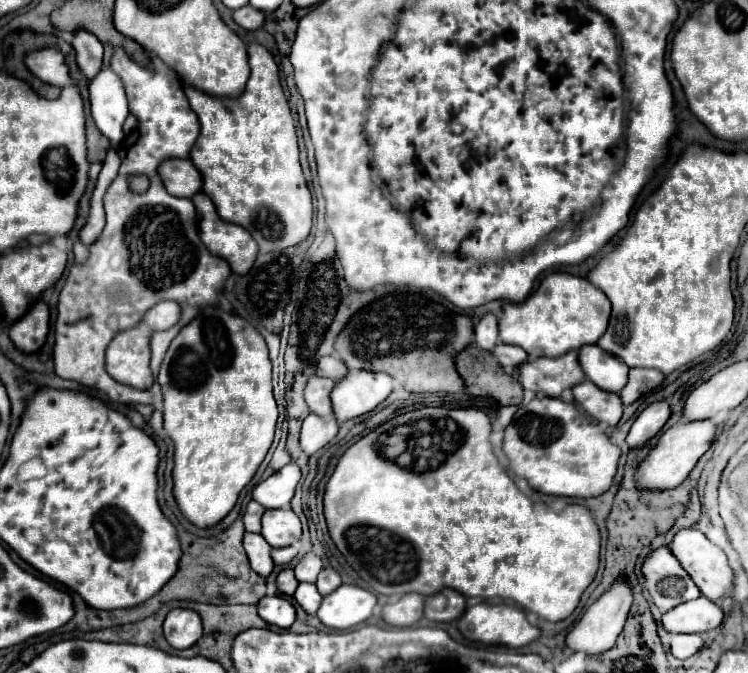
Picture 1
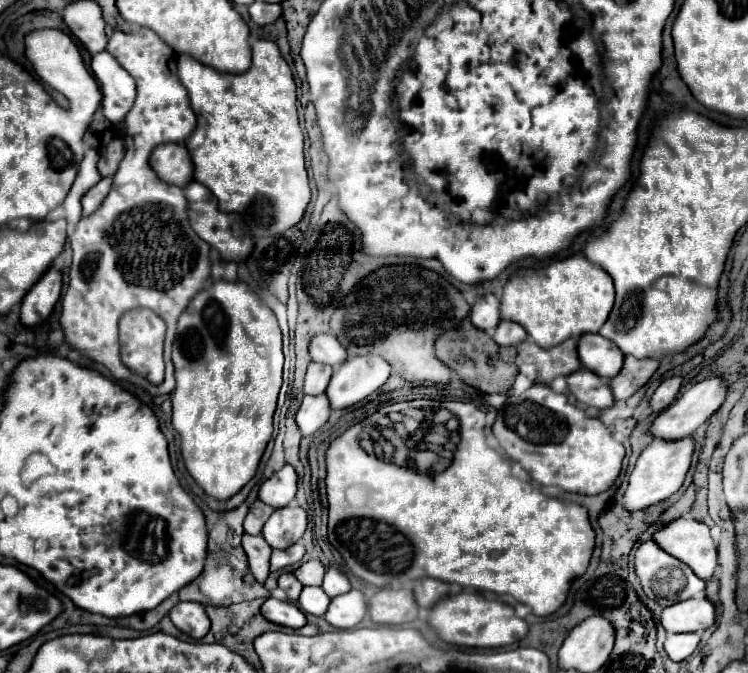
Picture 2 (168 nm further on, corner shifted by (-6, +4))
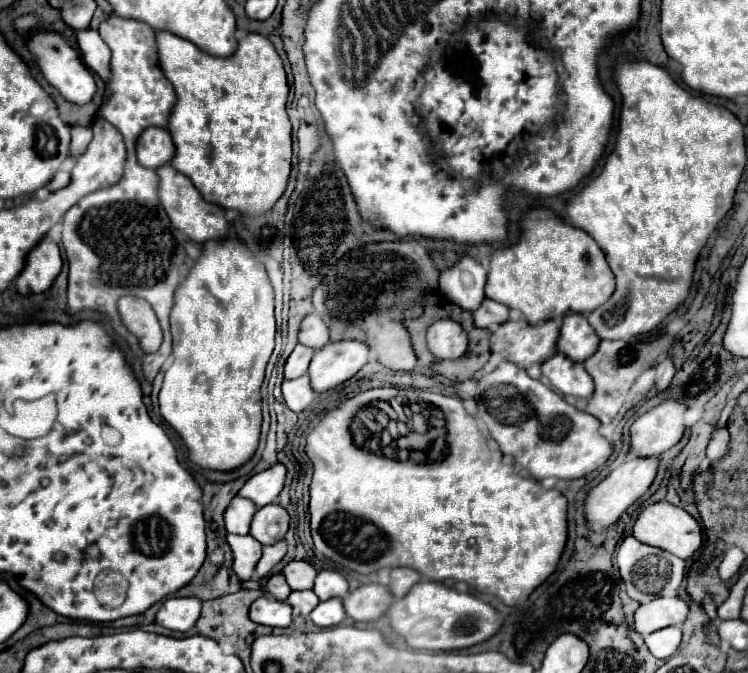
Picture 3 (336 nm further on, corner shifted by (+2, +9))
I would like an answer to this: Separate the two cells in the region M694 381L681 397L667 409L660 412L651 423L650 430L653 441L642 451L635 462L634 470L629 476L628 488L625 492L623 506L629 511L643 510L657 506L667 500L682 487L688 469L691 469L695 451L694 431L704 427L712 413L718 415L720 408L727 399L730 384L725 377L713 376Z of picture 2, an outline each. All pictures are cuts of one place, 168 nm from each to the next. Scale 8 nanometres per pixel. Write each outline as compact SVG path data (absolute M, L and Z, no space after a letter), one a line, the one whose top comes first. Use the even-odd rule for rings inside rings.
M713 375L709 378L698 379L698 381L700 383L694 381L693 386L655 417L656 419L650 425L654 438L673 440L693 435L694 431L704 427L702 423L706 423L712 417L712 413L718 415L720 408L727 399L726 396L729 394L729 382L725 377Z
M693 435L673 440L654 438L635 462L634 470L629 476L623 506L629 511L643 510L657 506L674 495L682 487L688 469L691 469L694 442Z

